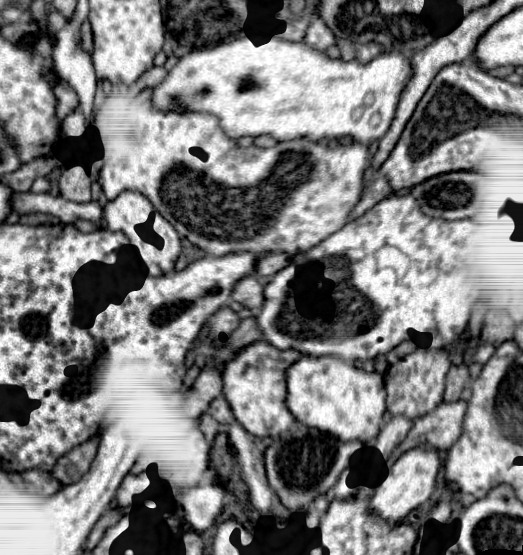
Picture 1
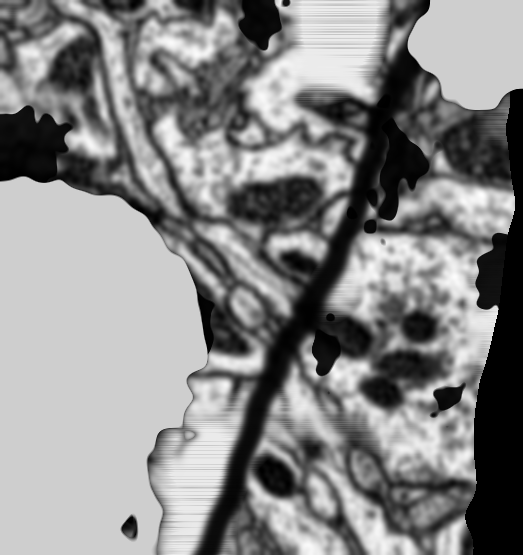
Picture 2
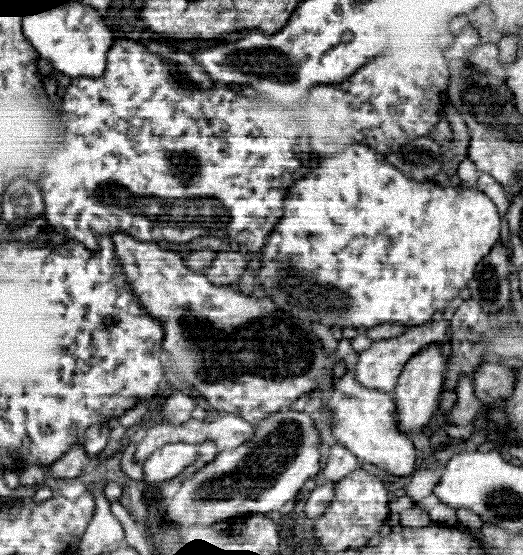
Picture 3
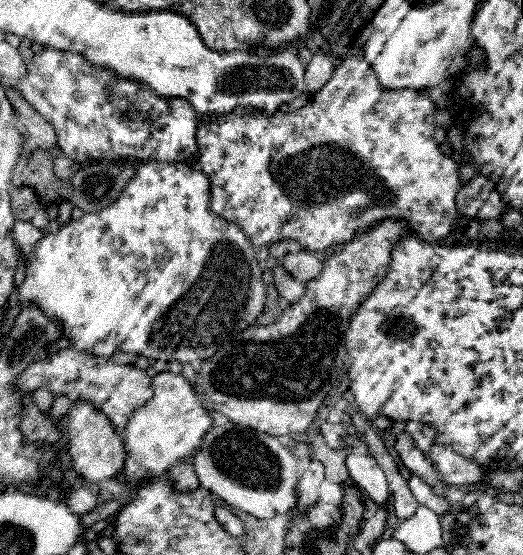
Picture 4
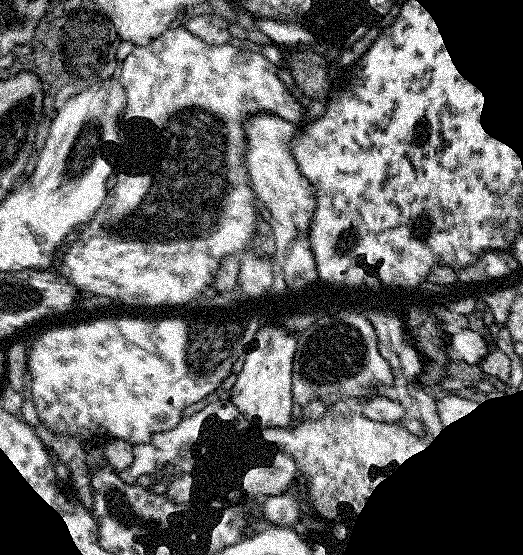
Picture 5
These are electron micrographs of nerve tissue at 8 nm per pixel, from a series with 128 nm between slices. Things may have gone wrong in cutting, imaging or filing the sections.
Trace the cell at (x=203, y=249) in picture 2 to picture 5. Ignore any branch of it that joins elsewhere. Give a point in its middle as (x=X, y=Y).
(x=227, y=278)

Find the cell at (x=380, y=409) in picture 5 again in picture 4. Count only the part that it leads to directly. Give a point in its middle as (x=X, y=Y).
(x=235, y=526)

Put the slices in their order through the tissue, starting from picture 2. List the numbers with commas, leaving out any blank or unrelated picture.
2, 1, 5, 4, 3

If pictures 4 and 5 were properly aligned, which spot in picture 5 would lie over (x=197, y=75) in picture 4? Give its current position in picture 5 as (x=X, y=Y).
(x=14, y=242)

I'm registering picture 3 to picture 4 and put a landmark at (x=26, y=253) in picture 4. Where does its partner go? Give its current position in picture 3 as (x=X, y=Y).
(x=492, y=212)

